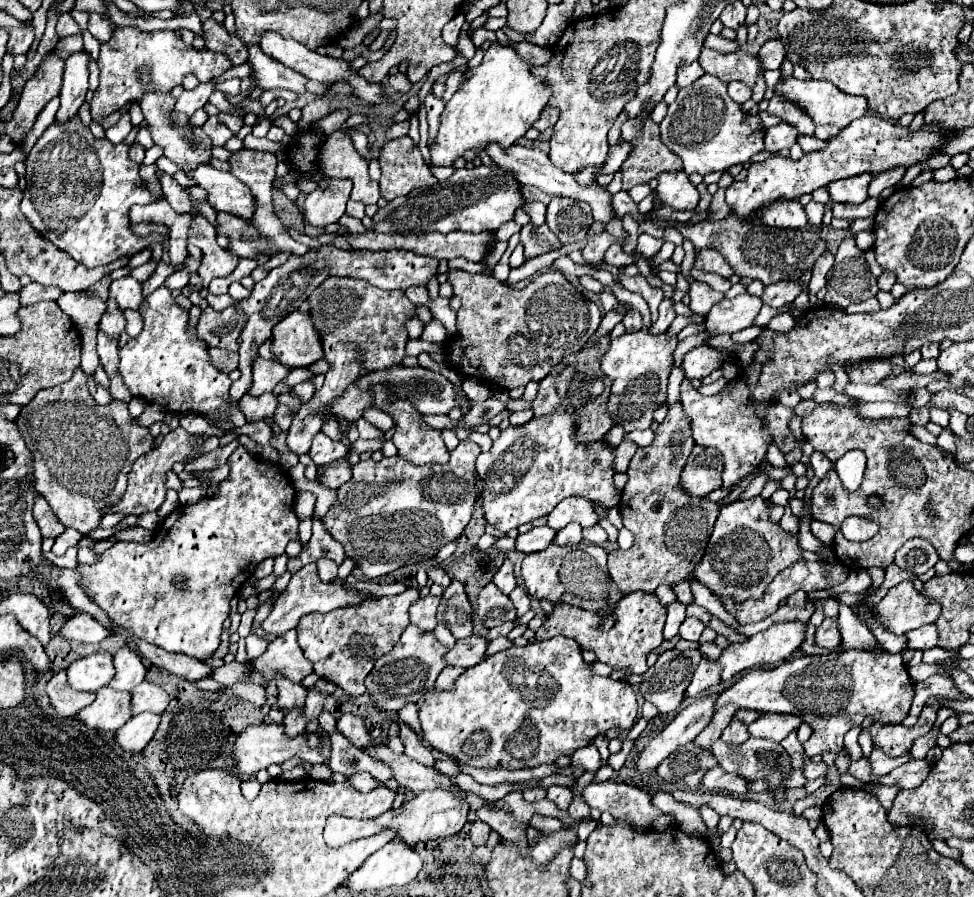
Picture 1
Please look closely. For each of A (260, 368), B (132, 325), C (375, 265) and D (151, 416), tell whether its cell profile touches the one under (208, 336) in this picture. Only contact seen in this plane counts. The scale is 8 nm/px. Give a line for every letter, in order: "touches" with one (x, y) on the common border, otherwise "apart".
A: apart
B: apart
C: touches (243, 326)
D: apart

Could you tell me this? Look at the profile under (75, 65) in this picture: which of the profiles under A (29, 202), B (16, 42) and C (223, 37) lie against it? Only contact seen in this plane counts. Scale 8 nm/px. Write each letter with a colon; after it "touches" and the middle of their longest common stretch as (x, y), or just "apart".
A: touches (64, 121)
B: apart
C: apart

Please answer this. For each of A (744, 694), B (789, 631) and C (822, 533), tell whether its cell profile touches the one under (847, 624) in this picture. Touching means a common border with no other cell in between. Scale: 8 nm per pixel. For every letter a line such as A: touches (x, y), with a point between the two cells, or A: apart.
A: touches (856, 647)
B: apart
C: apart

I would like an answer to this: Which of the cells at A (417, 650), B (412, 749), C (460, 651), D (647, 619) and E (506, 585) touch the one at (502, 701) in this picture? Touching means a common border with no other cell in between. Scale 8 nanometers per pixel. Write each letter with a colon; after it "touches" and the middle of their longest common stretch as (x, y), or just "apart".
A: touches (425, 694)
B: touches (424, 742)
C: touches (476, 663)
D: touches (563, 635)
E: apart

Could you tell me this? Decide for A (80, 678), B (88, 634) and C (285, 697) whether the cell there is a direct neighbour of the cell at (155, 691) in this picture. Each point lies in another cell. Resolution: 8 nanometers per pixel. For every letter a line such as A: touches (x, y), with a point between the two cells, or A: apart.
A: apart
B: apart
C: apart

